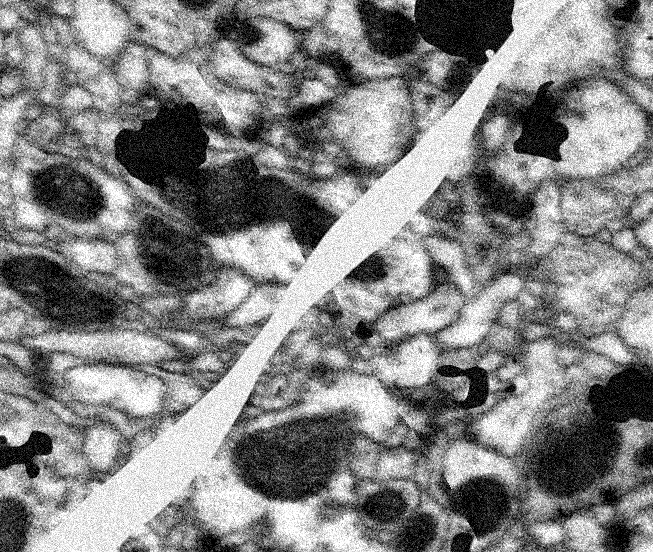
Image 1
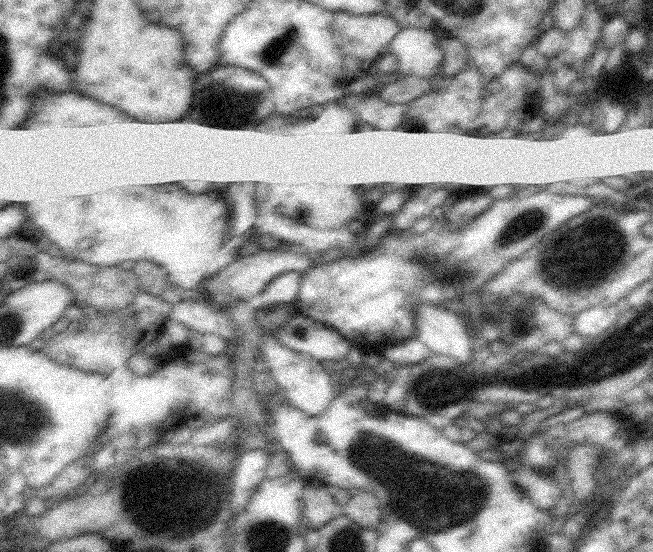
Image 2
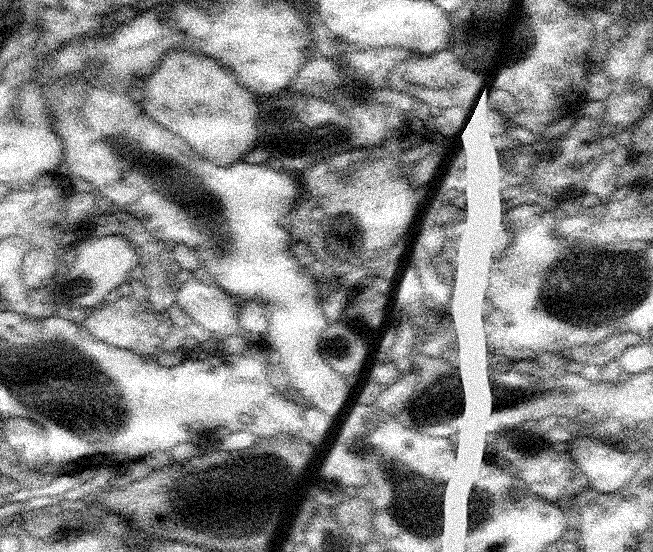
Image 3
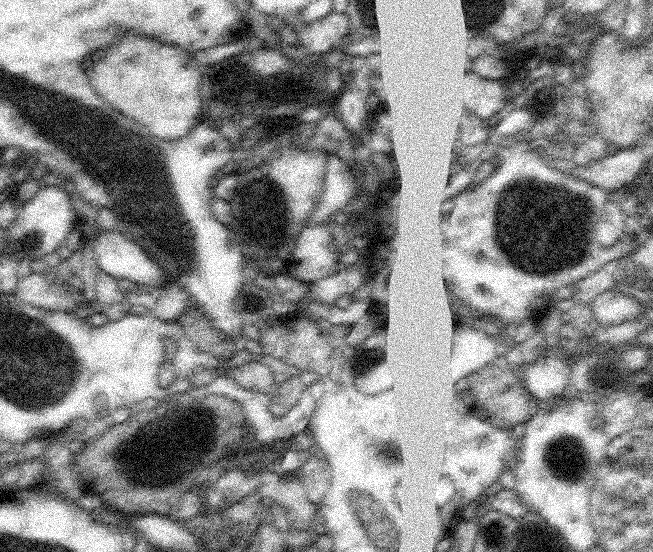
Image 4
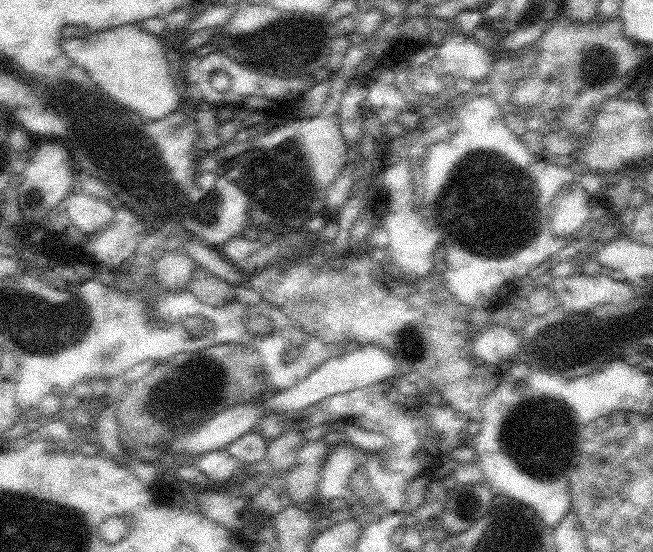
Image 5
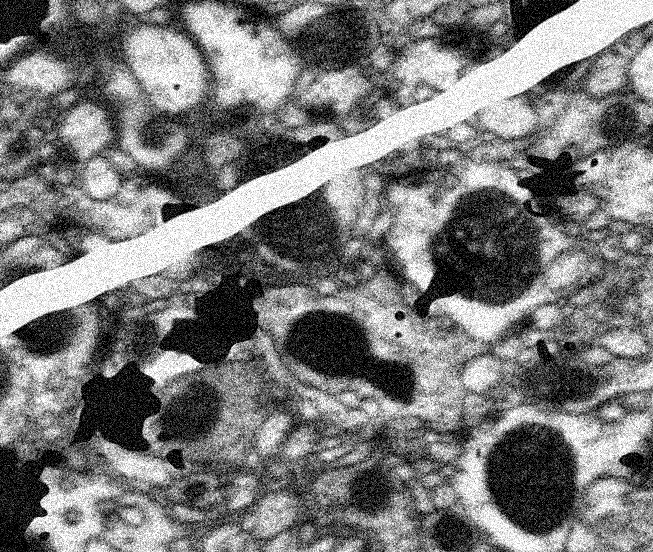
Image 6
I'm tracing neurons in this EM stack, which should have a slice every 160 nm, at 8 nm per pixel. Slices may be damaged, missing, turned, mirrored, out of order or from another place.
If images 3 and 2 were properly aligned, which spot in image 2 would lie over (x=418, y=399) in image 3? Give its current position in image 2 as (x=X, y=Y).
(x=417, y=390)

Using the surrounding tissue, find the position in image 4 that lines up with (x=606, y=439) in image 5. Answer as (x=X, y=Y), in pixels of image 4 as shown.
(x=640, y=457)

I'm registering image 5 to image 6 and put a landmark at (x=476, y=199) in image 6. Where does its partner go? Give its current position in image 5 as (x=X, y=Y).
(x=467, y=153)

